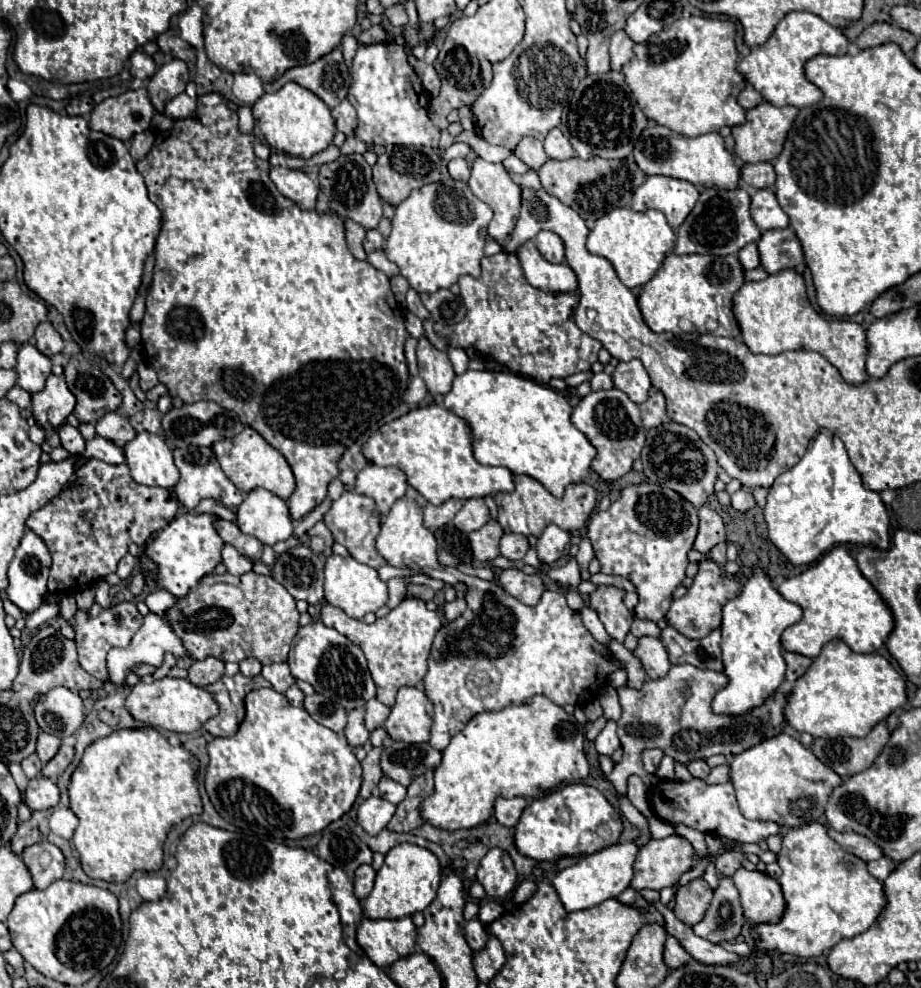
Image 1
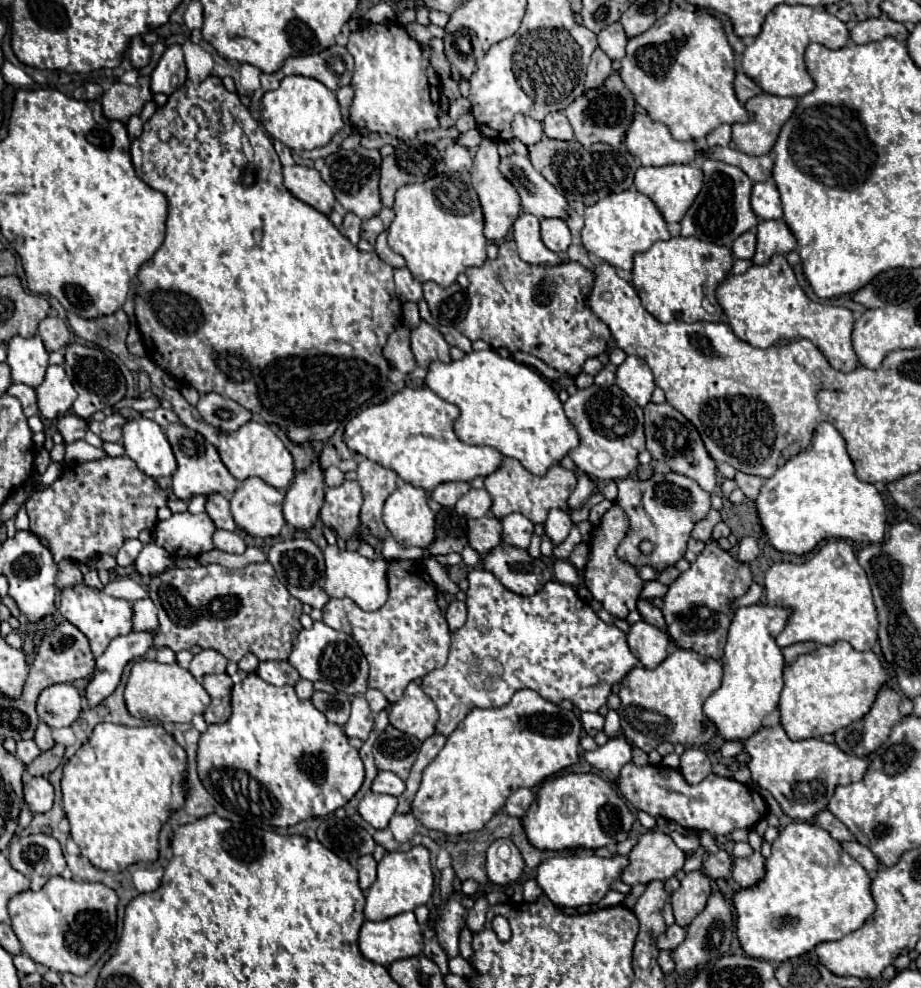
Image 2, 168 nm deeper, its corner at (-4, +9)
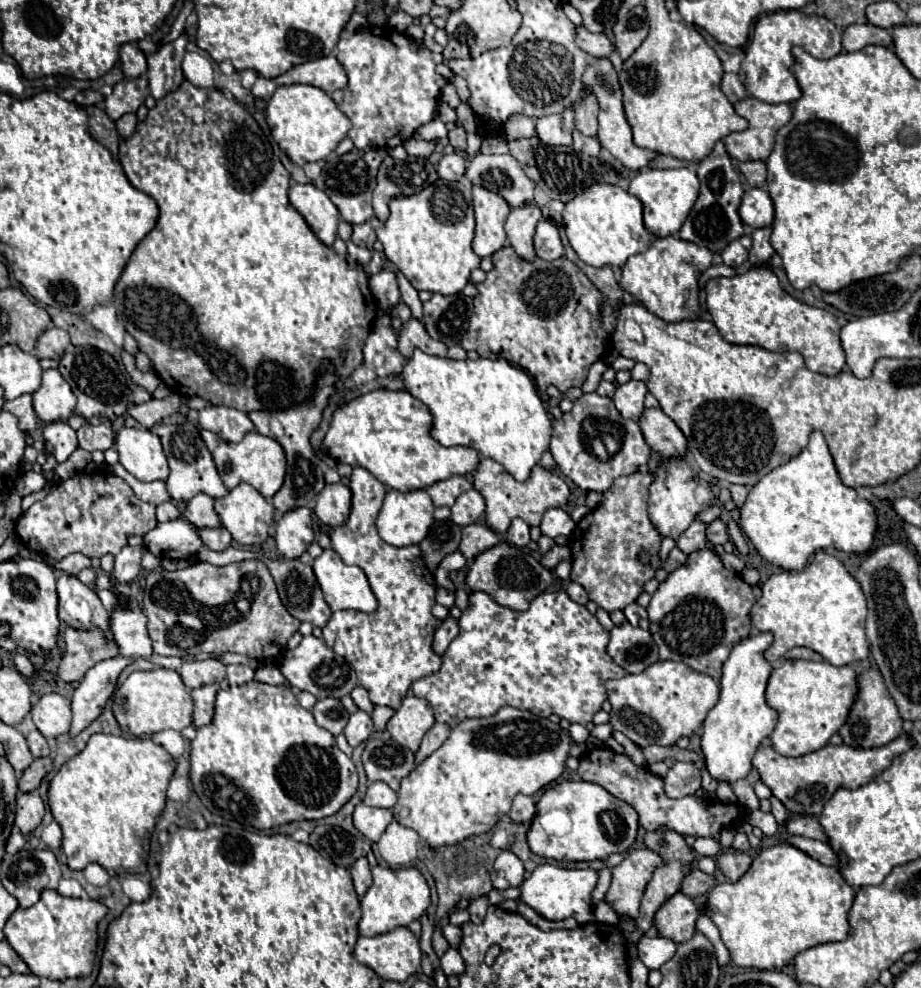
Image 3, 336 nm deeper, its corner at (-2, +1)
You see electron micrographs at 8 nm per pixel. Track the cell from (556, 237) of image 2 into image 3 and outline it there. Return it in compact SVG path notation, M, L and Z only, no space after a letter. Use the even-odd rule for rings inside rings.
M541 220L537 224L535 236L533 236L533 246L535 246L537 258L541 258L541 260L557 260L563 256L559 230L549 220Z

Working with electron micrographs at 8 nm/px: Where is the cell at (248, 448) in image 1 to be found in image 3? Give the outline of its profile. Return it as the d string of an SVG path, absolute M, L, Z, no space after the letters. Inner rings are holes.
M201 430L201 436L209 448L209 452L213 454L215 466L219 470L219 476L223 480L223 484L231 490L241 482L251 484L261 496L271 498L283 484L285 478L285 452L281 448L281 444L269 436L263 436L259 432L249 432L239 444L233 442L225 442L219 436L215 436L213 432Z

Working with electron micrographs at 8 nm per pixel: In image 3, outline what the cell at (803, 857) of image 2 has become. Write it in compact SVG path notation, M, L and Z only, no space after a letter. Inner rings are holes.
M777 844L763 848L737 882L717 884L705 896L705 910L719 928L733 964L781 970L795 954L811 946L847 938L847 912L855 900L855 890L833 866L823 866L789 844Z

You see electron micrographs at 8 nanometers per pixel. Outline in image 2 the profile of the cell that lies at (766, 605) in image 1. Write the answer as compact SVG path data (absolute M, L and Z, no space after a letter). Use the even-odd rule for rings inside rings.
M751 604L735 610L723 656L723 682L703 706L705 716L717 724L717 730L725 740L749 738L761 728L765 714L777 706L783 688L785 660L775 636L783 630L791 614L791 608L769 604Z

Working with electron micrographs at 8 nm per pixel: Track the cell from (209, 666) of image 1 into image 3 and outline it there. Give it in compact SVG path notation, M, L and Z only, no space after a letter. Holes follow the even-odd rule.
M203 660L203 662L183 662L179 676L183 678L183 684L187 690L215 684L225 678L225 664L219 660Z

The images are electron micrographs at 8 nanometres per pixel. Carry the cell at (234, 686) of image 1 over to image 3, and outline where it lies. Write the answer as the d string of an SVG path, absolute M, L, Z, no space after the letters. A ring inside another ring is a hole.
M209 684L209 686L201 686L189 692L189 696L193 698L193 726L195 728L201 728L213 720L217 690L219 690L219 684Z

